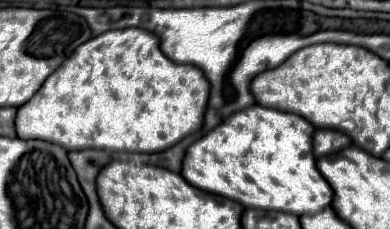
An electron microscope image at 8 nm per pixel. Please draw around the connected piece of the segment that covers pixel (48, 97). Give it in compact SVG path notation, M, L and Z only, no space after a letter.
M141 28L109 30L87 40L63 66L43 82L37 94L17 108L17 138L39 138L69 150L107 150L107 152L163 152L181 138L197 132L209 98L203 72L191 64L175 64L159 50L159 38Z

